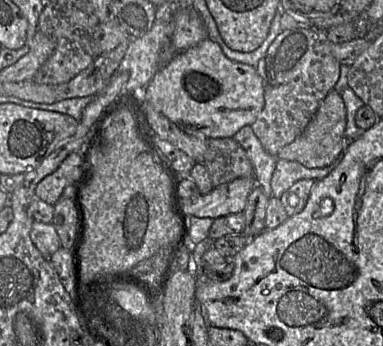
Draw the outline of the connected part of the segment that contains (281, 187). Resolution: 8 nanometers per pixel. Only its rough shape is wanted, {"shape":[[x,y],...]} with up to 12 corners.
{"shape":[[340,158],[324,168],[278,159],[271,197],[280,198],[297,181],[326,177]]}

